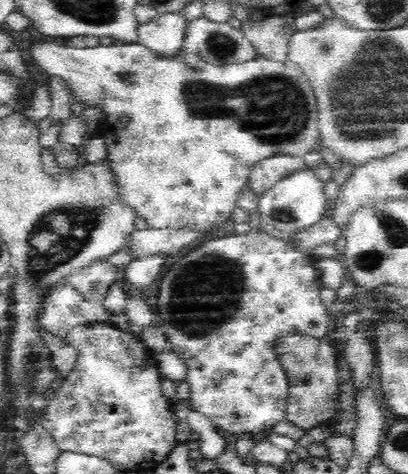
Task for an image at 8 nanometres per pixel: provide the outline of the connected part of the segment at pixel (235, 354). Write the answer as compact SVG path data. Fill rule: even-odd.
M240 228L233 235L206 240L196 250L190 251L177 261L174 260L163 272L160 288L158 288L162 292L160 292L160 296L157 296L158 300L155 301L158 304L153 304L158 306L155 308L156 314L160 314L156 318L168 337L169 350L175 348L188 367L186 381L190 385L189 400L192 410L204 414L221 433L231 433L232 436L236 436L240 434L256 435L263 431L270 432L273 426L285 419L289 385L286 373L274 353L274 338L290 333L326 337L329 314L320 301L320 290L323 286L318 282L315 262L316 257L296 251L288 242L273 237L263 230Z

